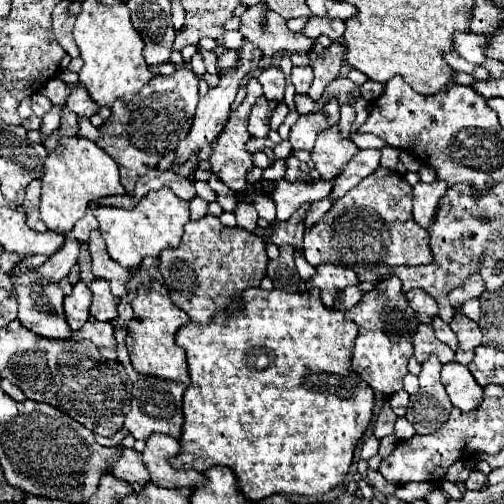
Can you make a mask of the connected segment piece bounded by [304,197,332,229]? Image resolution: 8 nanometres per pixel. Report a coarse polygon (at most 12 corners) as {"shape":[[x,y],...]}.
{"shape":[[330,197],[312,203],[304,229],[312,227],[332,207]]}

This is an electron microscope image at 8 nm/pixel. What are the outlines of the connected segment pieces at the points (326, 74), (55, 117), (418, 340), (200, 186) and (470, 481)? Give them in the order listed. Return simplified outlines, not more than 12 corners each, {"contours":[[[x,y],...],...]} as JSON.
{"contours":[[[332,43],[312,63],[308,95],[318,101],[326,85],[340,77],[344,45]],[[54,105],[42,117],[44,139],[58,127],[62,105]],[[431,324],[418,325],[414,357],[424,363],[438,355],[454,361],[454,351],[438,343]],[[194,181],[196,195],[204,201],[216,199],[206,181]],[[472,471],[464,485],[466,489],[482,489],[486,475]]]}

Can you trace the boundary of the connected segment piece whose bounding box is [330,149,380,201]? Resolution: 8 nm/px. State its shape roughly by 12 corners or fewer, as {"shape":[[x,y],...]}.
{"shape":[[378,149],[358,151],[334,181],[332,201],[376,171]]}

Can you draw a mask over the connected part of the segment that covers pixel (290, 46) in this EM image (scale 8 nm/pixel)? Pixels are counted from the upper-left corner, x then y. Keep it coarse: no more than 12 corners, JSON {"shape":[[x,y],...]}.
{"shape":[[266,3],[252,5],[240,33],[266,57],[308,53],[314,39],[292,33]]}

